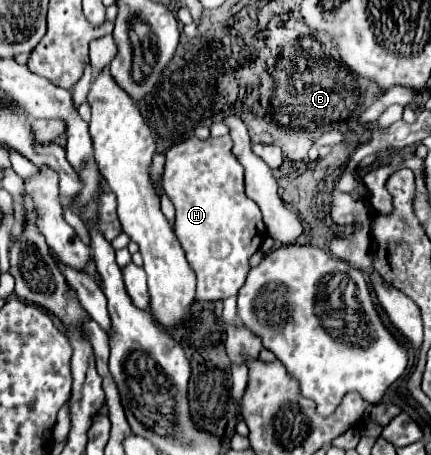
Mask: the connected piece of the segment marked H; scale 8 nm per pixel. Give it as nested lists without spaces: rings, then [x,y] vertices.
[[[194,136],[172,146],[166,152],[166,172],[162,178],[162,186],[166,196],[172,200],[176,208],[174,232],[186,252],[188,264],[192,266],[198,278],[196,300],[216,302],[228,296],[236,296],[250,270],[250,264],[248,264],[250,256],[264,242],[266,226],[262,222],[260,208],[244,192],[244,168],[232,154],[232,140],[228,136],[222,136],[222,138],[210,136],[208,140],[198,140]]]

